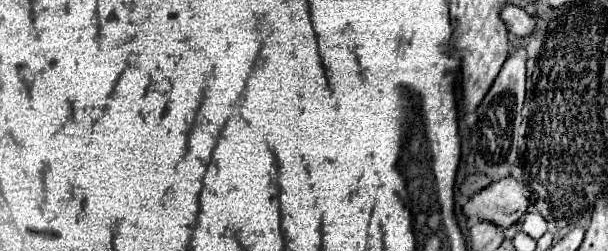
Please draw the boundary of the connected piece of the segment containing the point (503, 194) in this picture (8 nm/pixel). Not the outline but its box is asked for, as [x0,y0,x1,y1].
[462,178,532,228]

